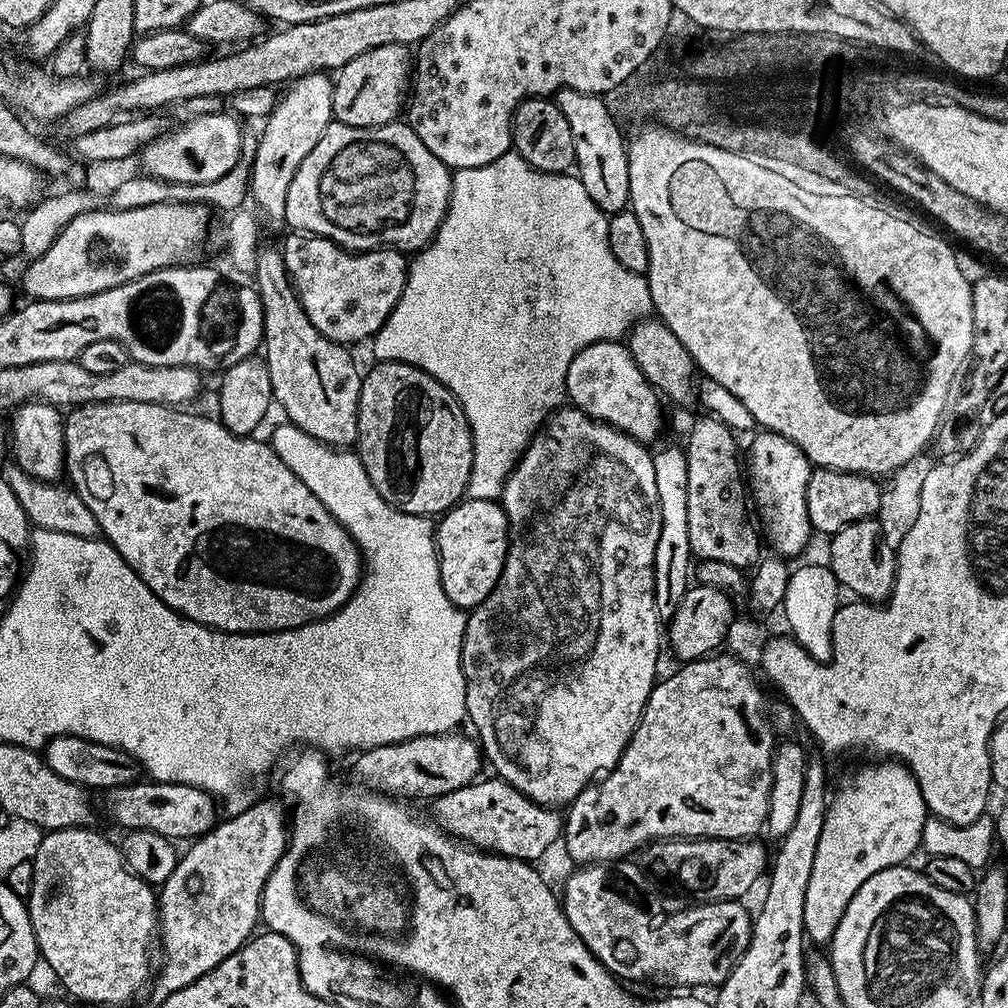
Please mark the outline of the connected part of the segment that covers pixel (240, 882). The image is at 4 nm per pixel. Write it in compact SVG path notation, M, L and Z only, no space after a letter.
M256 804L229 820L221 819L205 836L187 845L188 853L181 855L174 866L174 874L158 888L158 948L164 951L160 973L150 984L153 1005L159 1006L178 990L198 982L202 974L214 970L230 954L252 939L261 923L260 895L274 866L282 858L286 843L286 816L272 804Z

